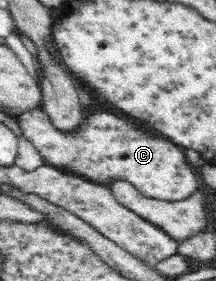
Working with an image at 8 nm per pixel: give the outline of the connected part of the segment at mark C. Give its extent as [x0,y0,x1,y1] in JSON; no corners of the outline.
[17,109,200,202]

